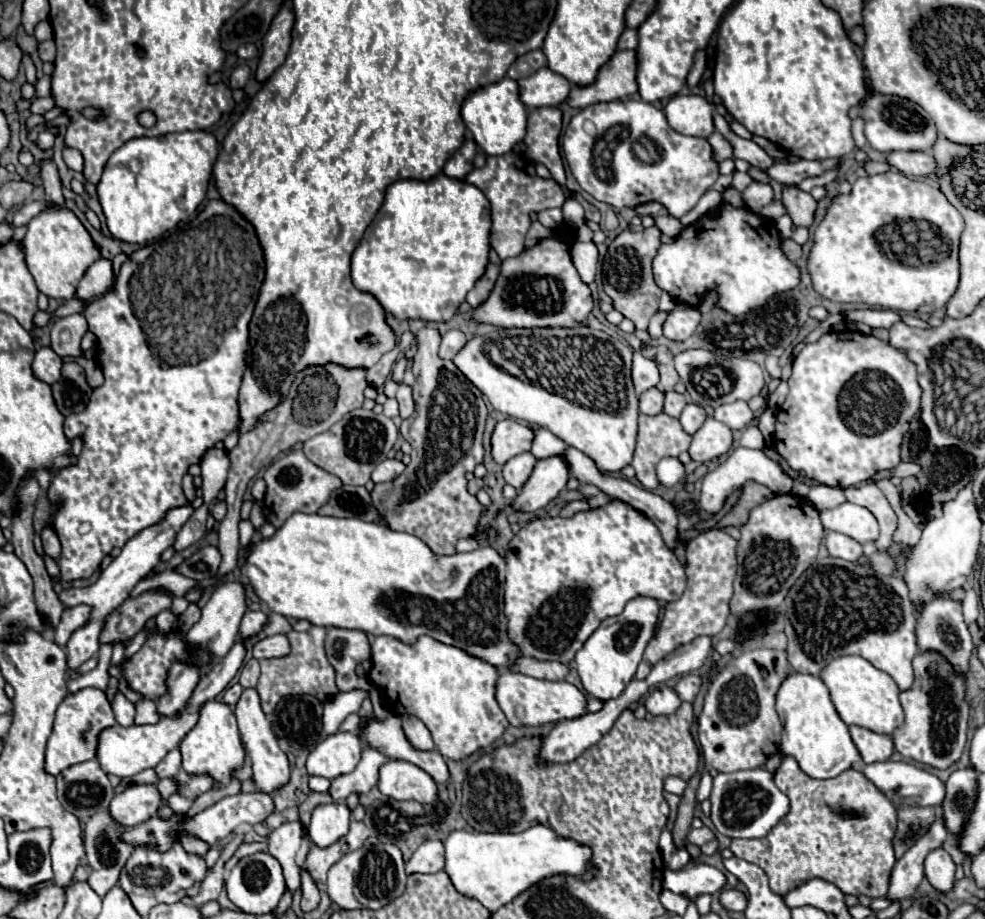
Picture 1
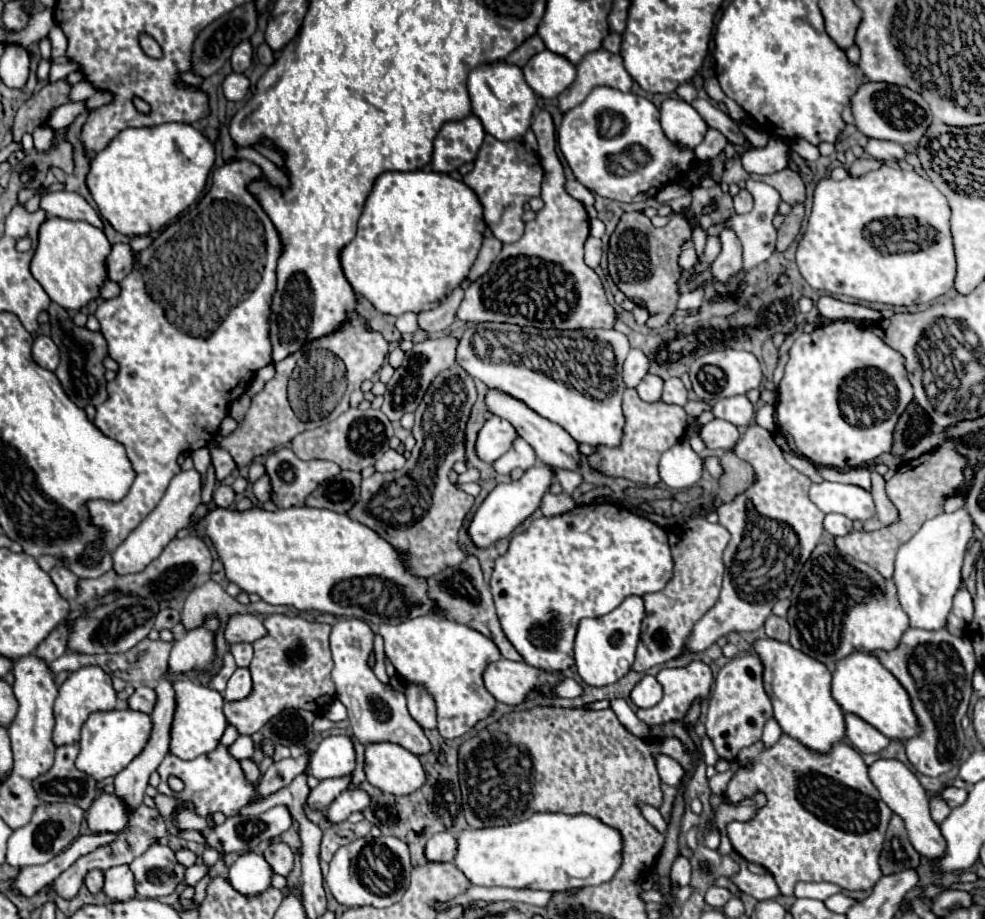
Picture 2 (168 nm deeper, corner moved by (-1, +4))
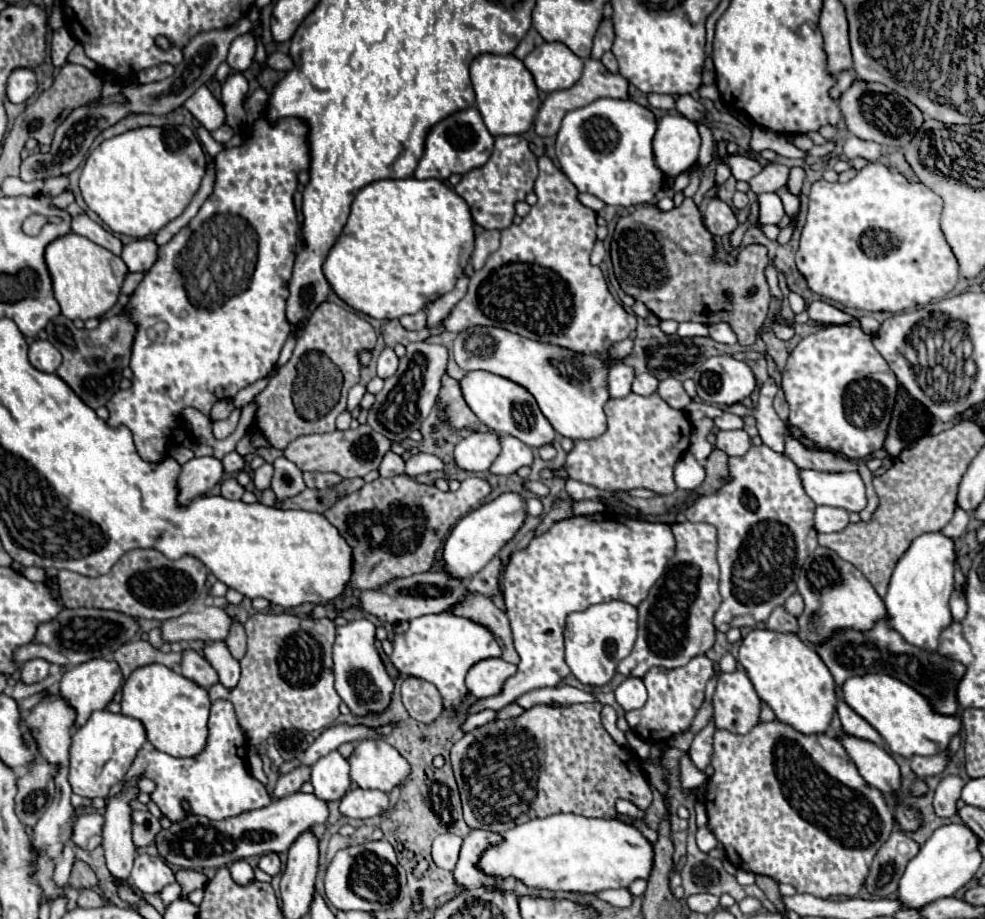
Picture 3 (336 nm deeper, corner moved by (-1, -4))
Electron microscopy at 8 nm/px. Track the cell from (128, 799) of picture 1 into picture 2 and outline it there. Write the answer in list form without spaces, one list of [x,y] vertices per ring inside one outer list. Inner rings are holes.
[[[102,794],[92,802],[90,812],[86,812],[86,824],[94,834],[120,832],[128,822],[126,812],[128,808],[120,798],[114,794]]]

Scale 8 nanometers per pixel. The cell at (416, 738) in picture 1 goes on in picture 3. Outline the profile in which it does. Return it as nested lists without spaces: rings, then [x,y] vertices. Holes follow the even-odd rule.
[[[406,678],[402,682],[402,702],[408,714],[422,724],[432,724],[442,714],[440,692],[420,678]]]

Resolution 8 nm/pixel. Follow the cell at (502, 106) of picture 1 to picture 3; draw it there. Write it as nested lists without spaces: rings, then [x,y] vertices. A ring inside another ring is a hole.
[[[482,54],[470,66],[470,80],[476,92],[476,108],[492,136],[514,136],[530,130],[540,108],[540,96],[532,82],[532,74],[526,70],[522,60],[516,56]]]

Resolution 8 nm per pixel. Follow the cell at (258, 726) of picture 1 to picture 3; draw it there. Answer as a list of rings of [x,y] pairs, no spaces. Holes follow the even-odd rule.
[[[212,642],[204,648],[206,660],[214,666],[214,670],[220,674],[220,684],[228,690],[234,690],[240,680],[240,664],[232,658],[224,642]]]

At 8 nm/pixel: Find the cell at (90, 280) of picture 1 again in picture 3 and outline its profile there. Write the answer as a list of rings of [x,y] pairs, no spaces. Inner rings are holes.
[[[134,240],[122,248],[120,258],[126,262],[128,272],[146,272],[156,262],[156,250],[154,240]]]

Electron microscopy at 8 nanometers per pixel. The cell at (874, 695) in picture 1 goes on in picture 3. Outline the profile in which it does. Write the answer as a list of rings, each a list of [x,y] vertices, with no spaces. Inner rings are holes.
[[[888,674],[852,676],[842,684],[842,696],[858,716],[862,716],[874,730],[878,730],[878,734],[890,746],[892,754],[900,754],[904,758],[912,758],[916,754],[938,754],[960,730],[958,716],[940,718],[940,714],[932,714],[932,708],[928,706],[928,702],[924,702],[924,696],[916,694],[916,690]]]

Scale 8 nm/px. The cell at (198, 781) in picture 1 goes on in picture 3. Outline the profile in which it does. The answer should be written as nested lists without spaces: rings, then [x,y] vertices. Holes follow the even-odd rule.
[[[220,700],[212,704],[208,728],[210,728],[208,746],[196,758],[172,758],[146,744],[138,752],[134,764],[126,774],[126,778],[144,776],[156,782],[156,790],[150,794],[150,798],[152,802],[158,804],[162,814],[172,824],[178,824],[188,816],[206,816],[210,820],[224,820],[244,812],[260,810],[272,802],[264,784],[260,784],[246,772],[248,742],[246,736],[242,734],[242,728],[234,714],[234,706],[230,702]],[[242,738],[244,738],[244,748],[242,748]],[[182,798],[190,802],[188,812],[180,806]]]

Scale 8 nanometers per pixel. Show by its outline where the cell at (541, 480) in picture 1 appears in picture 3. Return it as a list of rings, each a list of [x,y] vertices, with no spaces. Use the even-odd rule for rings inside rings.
[[[504,492],[492,502],[486,502],[484,506],[466,514],[454,526],[454,530],[450,532],[444,544],[444,560],[446,560],[448,574],[456,578],[468,578],[480,572],[500,552],[500,548],[520,530],[524,520],[526,520],[524,498],[516,492]]]

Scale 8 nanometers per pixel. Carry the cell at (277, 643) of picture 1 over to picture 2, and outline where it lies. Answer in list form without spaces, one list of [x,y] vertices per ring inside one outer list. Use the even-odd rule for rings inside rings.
[[[234,614],[230,616],[226,628],[224,628],[224,638],[232,642],[254,642],[266,634],[266,628],[260,618],[250,616],[250,614]]]

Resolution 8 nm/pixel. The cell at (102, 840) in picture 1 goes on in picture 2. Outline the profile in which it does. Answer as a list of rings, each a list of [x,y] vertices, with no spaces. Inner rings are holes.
[[[92,870],[92,872],[86,874],[84,884],[90,890],[90,894],[98,894],[102,890],[102,886],[104,886],[104,874],[100,870]]]

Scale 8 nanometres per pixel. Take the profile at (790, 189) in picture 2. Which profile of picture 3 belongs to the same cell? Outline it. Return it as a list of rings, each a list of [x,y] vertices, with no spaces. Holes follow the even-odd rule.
[[[770,164],[770,166],[764,166],[764,170],[756,174],[748,184],[750,184],[750,190],[756,194],[778,192],[788,184],[788,176],[790,176],[790,168],[780,164]]]

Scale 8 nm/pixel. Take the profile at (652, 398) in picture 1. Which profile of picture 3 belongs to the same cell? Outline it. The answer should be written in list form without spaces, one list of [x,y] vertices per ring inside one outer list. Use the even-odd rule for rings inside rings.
[[[638,374],[632,384],[632,392],[640,396],[650,396],[658,390],[658,380],[652,374]]]

